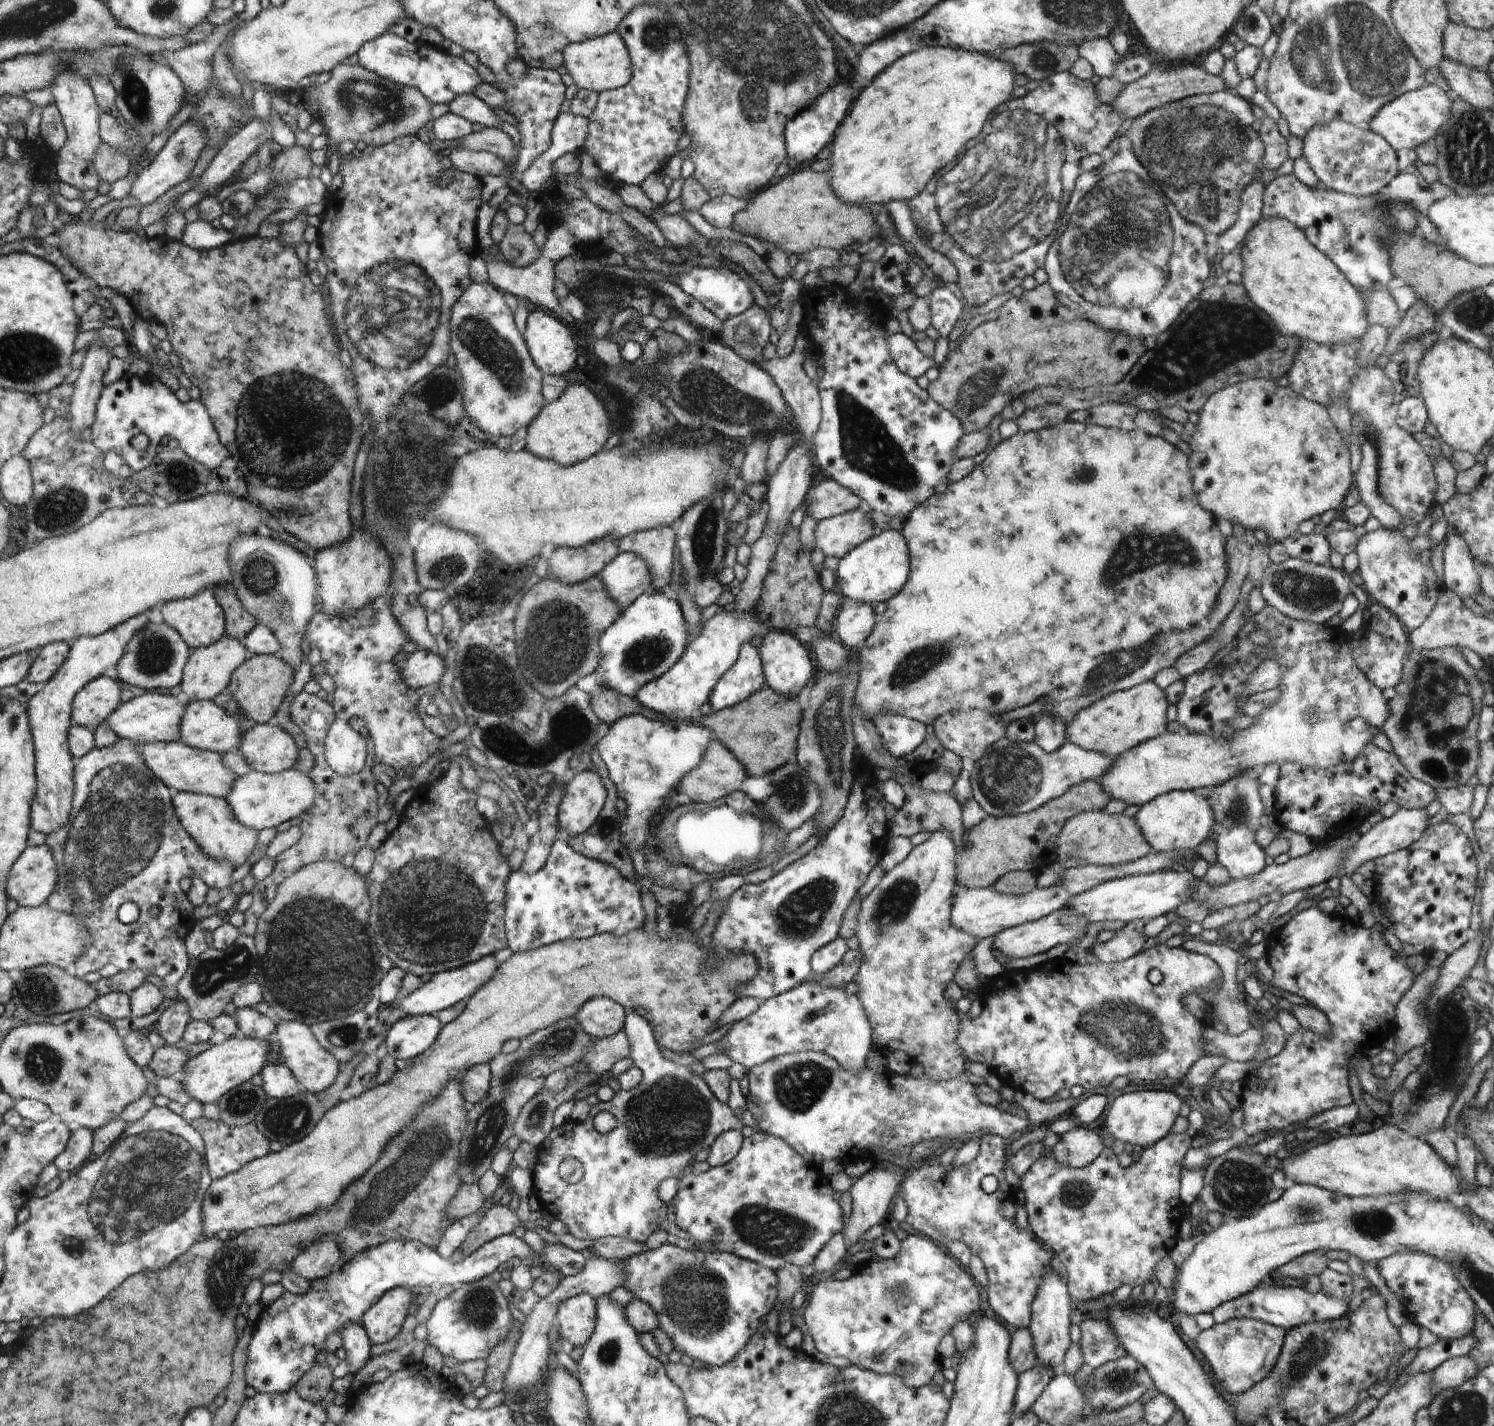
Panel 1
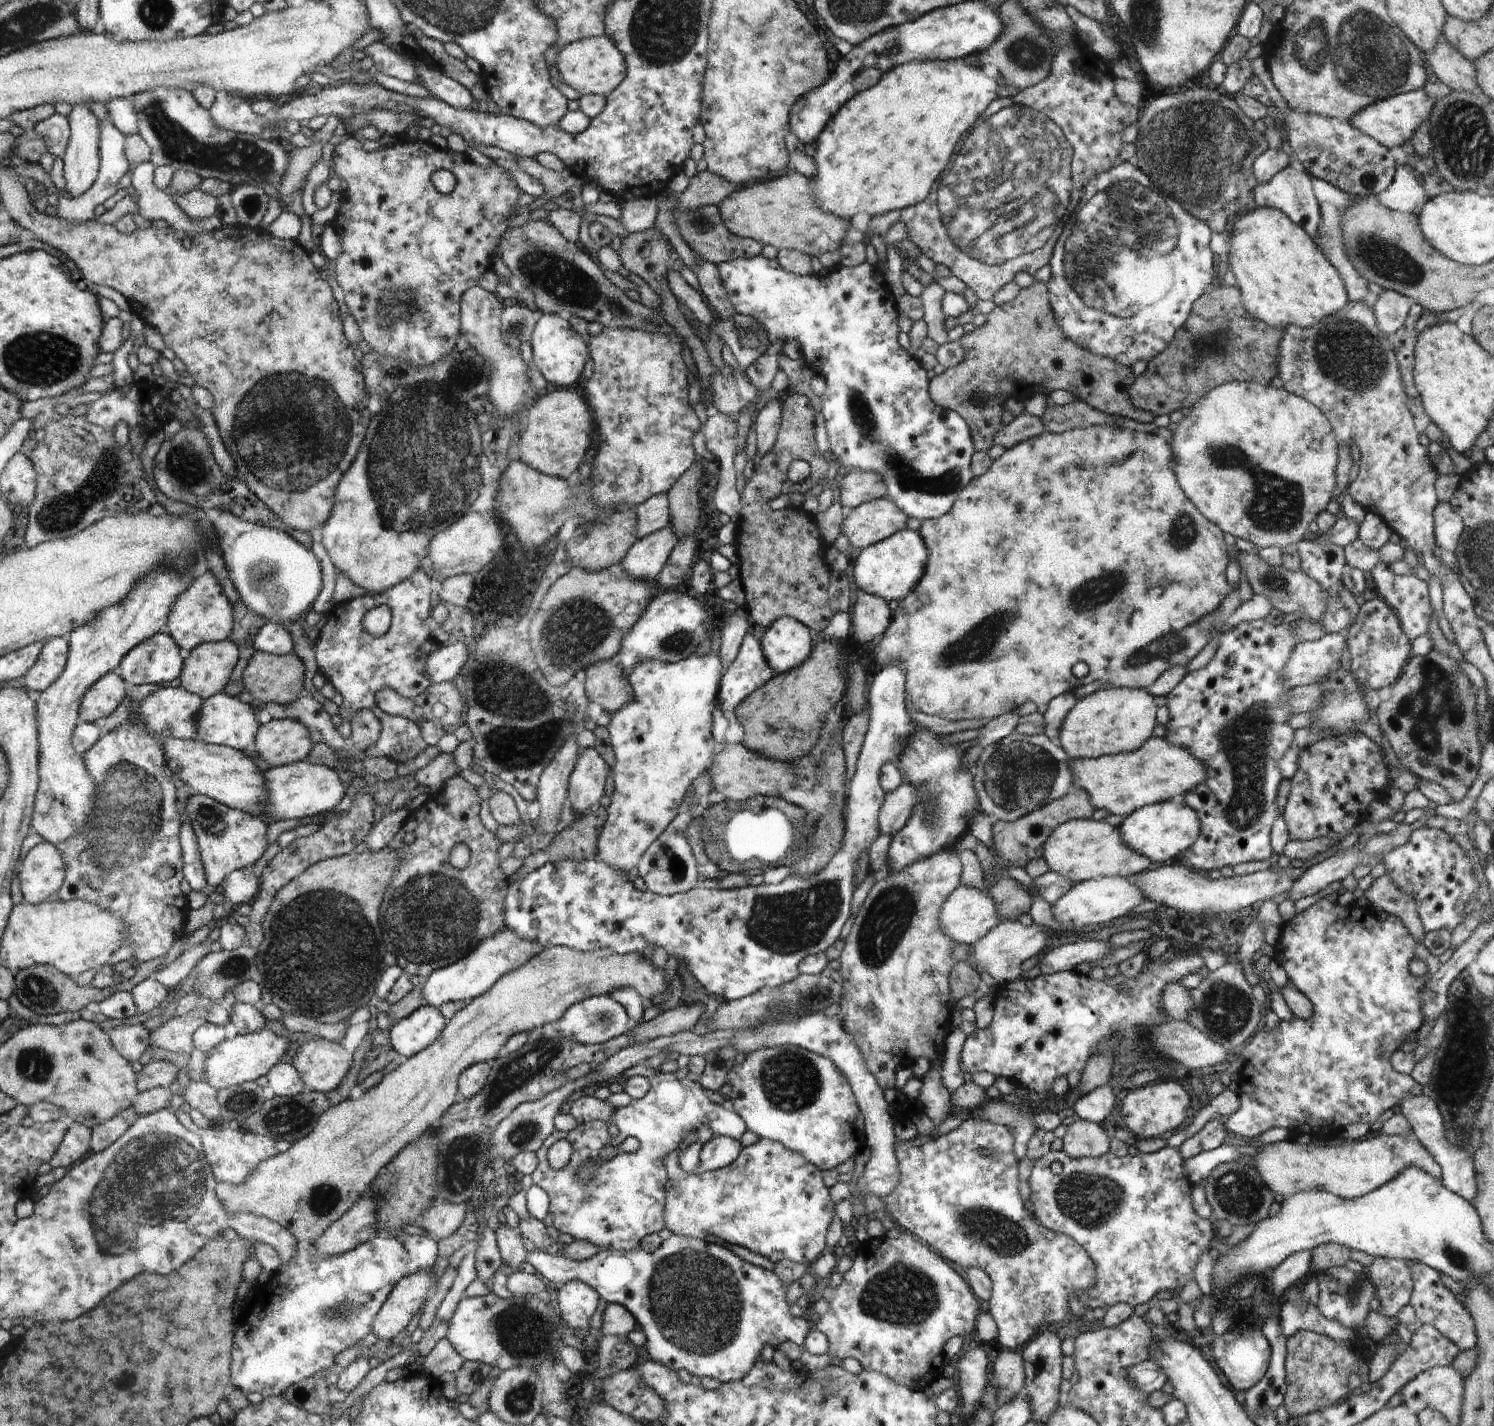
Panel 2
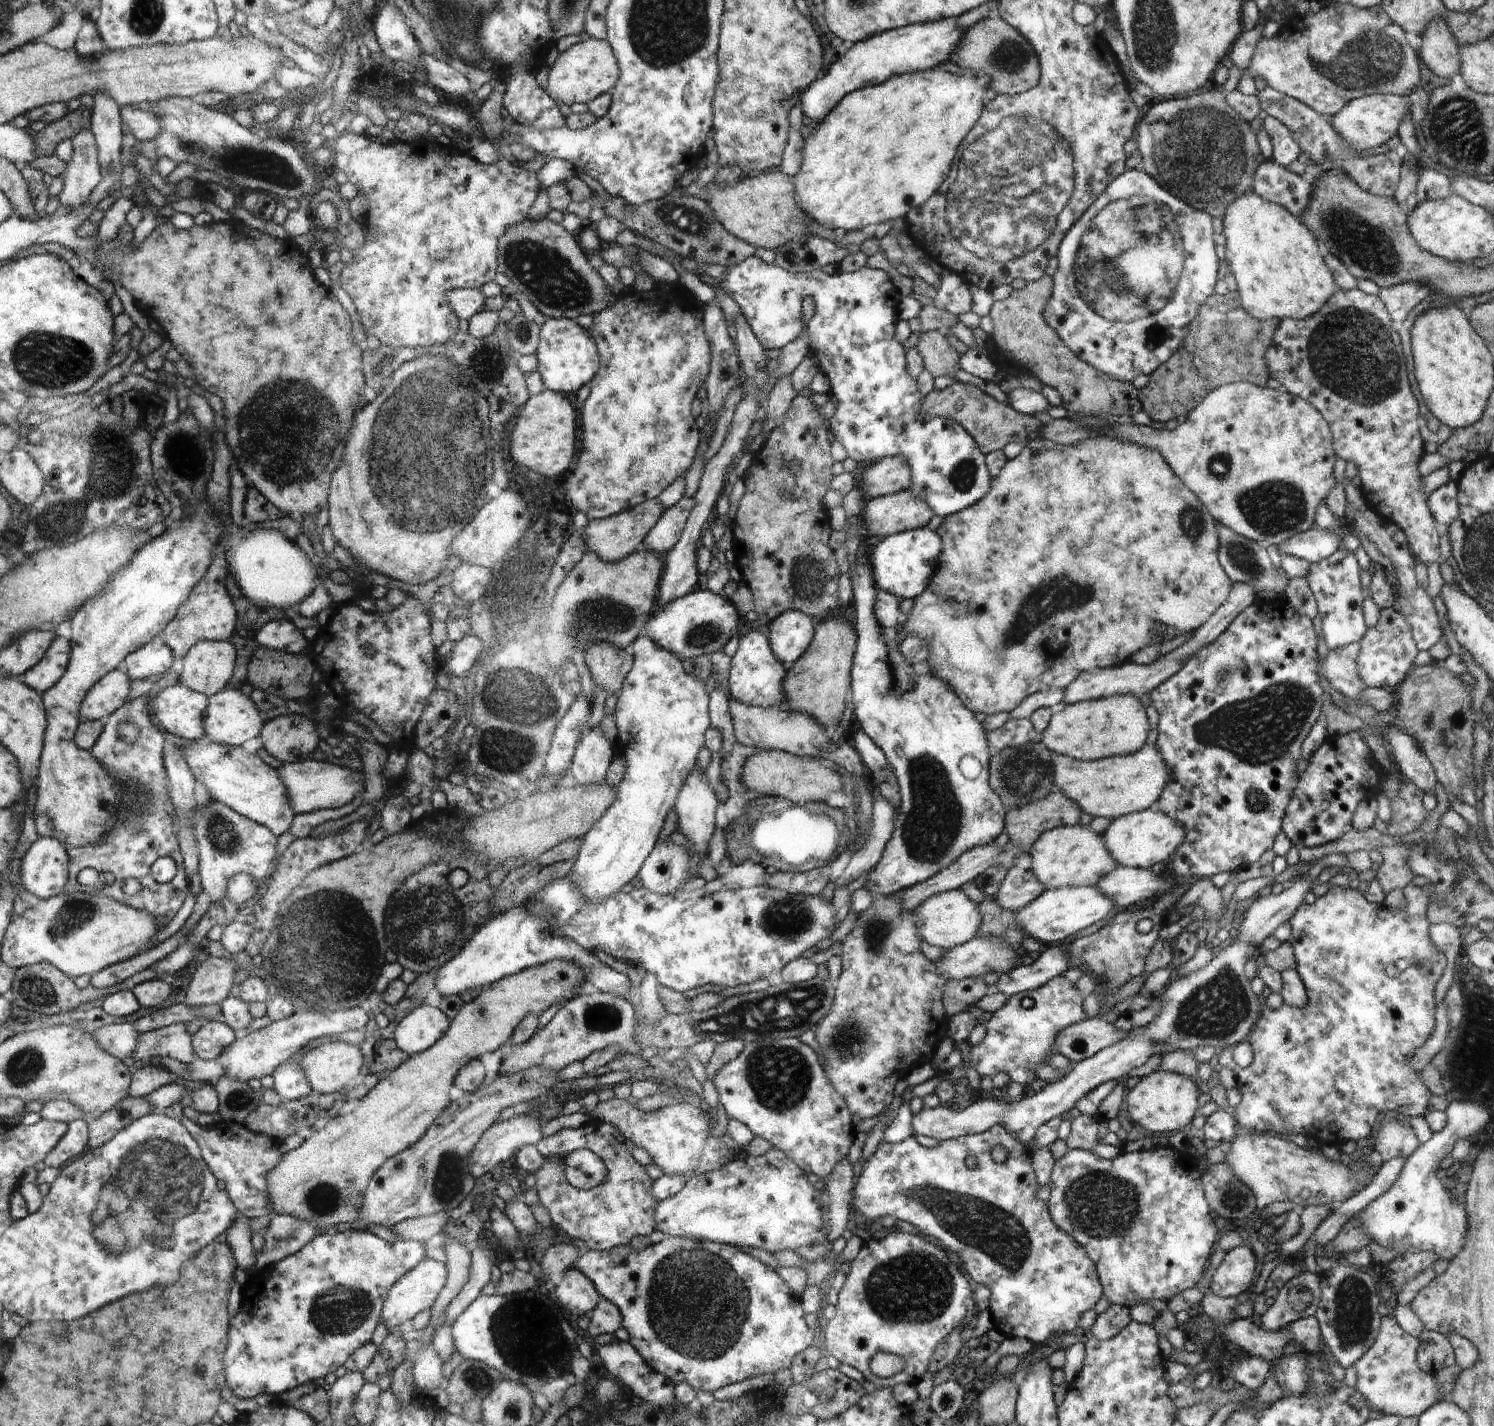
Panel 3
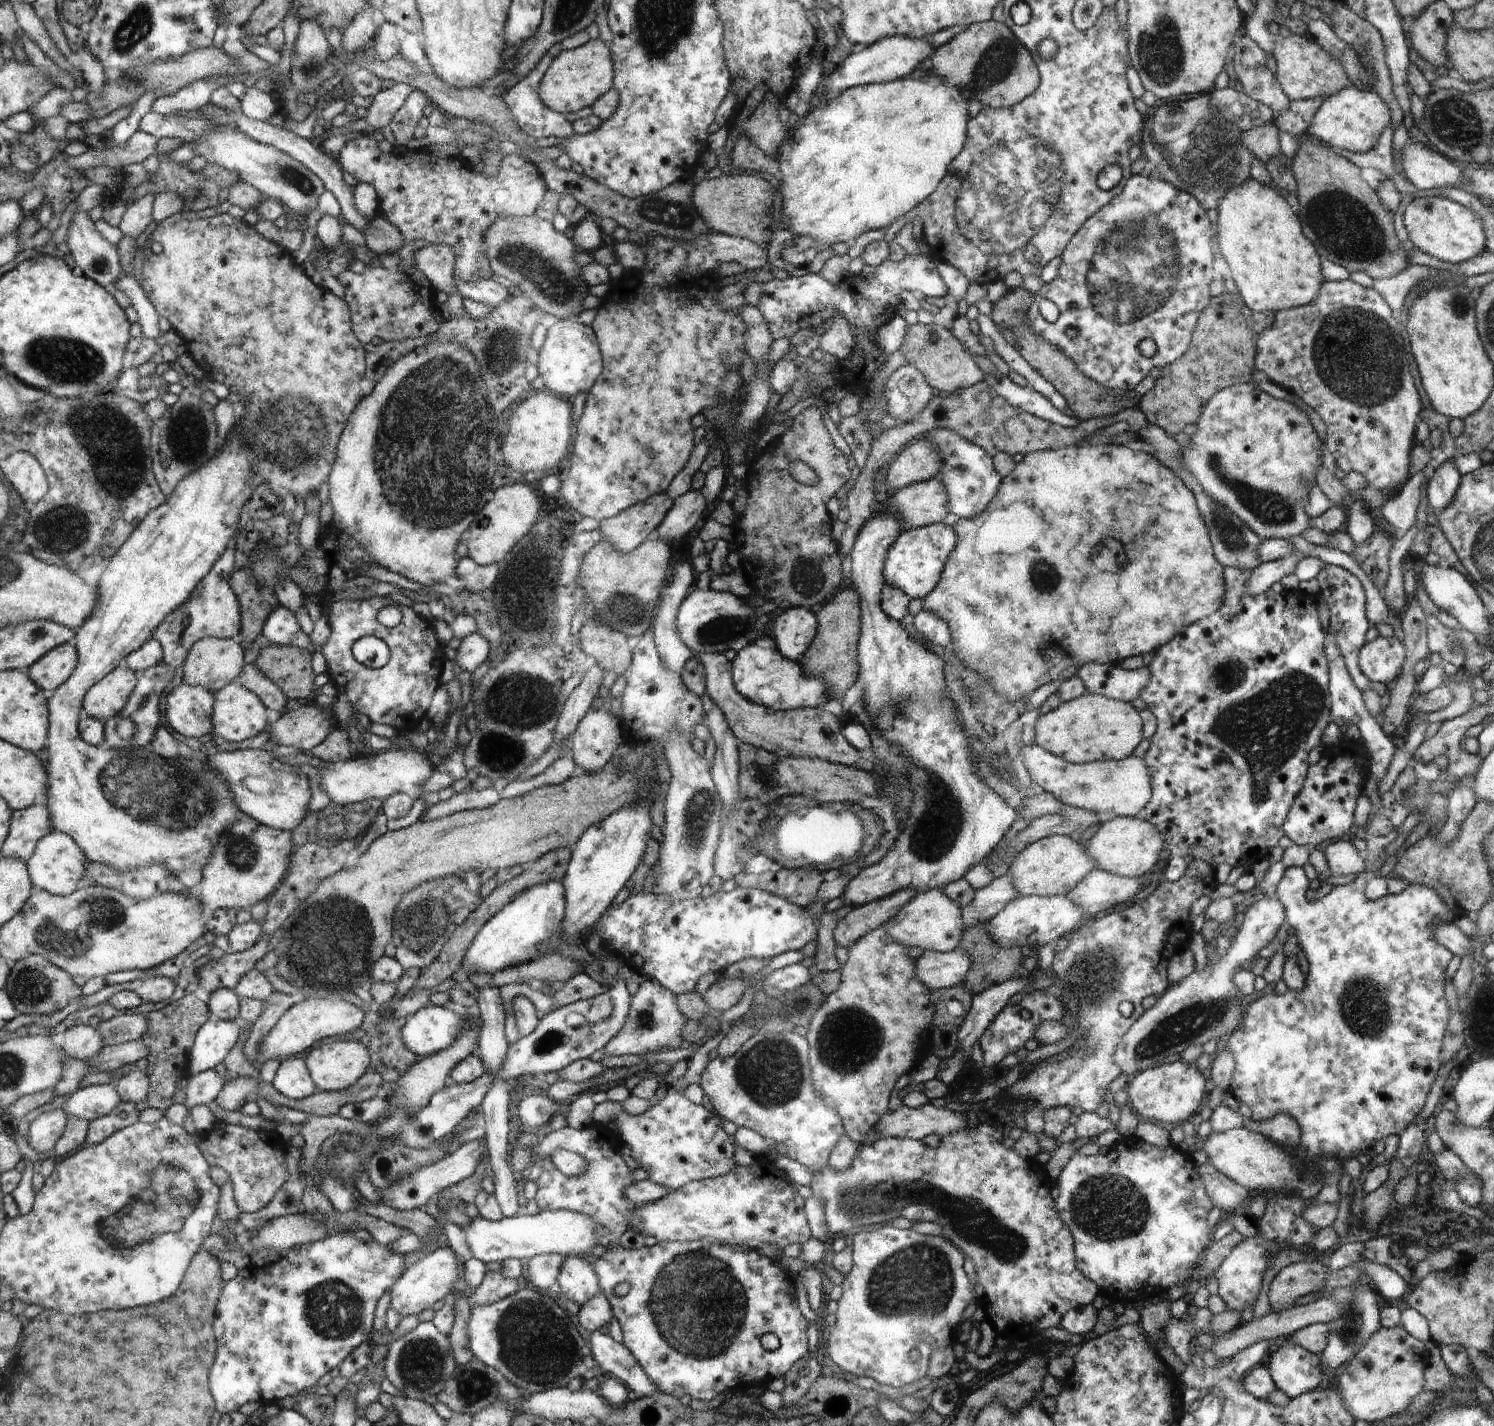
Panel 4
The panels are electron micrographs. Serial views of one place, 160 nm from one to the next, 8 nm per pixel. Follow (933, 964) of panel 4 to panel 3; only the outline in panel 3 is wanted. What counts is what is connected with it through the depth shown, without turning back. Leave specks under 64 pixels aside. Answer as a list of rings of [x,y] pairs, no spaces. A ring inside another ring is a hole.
[[[976,936],[968,943],[949,949],[935,964],[936,970],[942,972],[948,982],[982,977],[988,972],[1004,976],[1020,964],[1020,958],[1000,940]]]

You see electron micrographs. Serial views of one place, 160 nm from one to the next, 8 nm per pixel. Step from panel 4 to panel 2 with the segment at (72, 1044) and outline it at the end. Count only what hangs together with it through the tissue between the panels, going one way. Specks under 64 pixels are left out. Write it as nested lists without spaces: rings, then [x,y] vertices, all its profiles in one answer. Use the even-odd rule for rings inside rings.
[[[144,1025],[136,1026],[120,1026],[111,1033],[112,1039],[115,1041],[116,1048],[123,1053],[123,1056],[132,1063],[139,1066],[139,1060],[146,1054],[146,1050],[152,1047],[151,1030]]]

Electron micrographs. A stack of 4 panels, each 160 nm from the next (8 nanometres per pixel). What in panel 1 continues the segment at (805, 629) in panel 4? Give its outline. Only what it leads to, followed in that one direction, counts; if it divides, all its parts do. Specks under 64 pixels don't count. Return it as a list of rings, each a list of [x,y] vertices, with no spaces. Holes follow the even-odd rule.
[[[774,629],[764,636],[757,647],[762,655],[765,686],[774,690],[776,694],[792,698],[792,694],[800,692],[808,684],[808,680],[812,678],[814,670],[812,670],[808,650],[790,632]]]

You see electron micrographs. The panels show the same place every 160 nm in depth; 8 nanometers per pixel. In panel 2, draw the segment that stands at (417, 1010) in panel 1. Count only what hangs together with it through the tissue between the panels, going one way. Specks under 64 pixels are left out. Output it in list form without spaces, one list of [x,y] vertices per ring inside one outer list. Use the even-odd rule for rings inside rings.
[[[502,928],[496,936],[484,940],[471,955],[435,971],[421,984],[422,996],[428,1006],[436,1009],[448,1002],[464,1001],[467,998],[472,1001],[490,991],[508,972],[514,972],[516,968],[527,964],[542,950],[540,944],[530,942],[526,938],[518,938],[510,928]]]

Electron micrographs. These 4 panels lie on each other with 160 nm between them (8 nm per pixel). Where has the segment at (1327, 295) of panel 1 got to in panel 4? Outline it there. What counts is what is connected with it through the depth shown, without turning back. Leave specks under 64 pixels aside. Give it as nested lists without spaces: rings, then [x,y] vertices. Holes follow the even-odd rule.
[[[1251,176],[1242,184],[1231,188],[1217,206],[1218,219],[1214,228],[1222,258],[1228,263],[1231,278],[1239,295],[1254,312],[1271,312],[1305,305],[1312,299],[1324,282],[1321,276],[1321,260],[1314,245],[1304,236],[1294,209],[1272,187],[1254,180]]]

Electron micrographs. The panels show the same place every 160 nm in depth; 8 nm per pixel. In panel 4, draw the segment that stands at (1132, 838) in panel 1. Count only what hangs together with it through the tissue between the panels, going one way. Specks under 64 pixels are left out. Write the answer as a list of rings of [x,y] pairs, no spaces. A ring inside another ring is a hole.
[[[1052,835],[1041,838],[1027,846],[1006,869],[1013,878],[1013,885],[1020,896],[1067,895],[1072,892],[1084,876],[1095,868],[1091,856],[1069,836]]]

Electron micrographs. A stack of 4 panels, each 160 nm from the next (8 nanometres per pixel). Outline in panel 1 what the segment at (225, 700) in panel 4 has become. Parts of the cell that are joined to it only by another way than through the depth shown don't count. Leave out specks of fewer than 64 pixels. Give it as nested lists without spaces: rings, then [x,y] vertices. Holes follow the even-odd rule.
[[[190,701],[180,718],[183,744],[220,754],[239,750],[240,720],[212,701]]]

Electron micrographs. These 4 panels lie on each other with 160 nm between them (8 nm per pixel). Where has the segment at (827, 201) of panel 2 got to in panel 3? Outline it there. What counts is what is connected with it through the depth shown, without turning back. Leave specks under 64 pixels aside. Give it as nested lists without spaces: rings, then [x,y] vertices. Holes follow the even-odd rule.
[[[949,66],[935,67],[931,70],[906,72],[904,76],[894,76],[896,80],[886,80],[888,84],[876,84],[872,87],[864,87],[852,92],[837,107],[828,112],[827,118],[816,124],[810,131],[809,136],[804,139],[804,150],[802,150],[802,164],[798,174],[794,176],[796,196],[799,197],[799,204],[805,214],[825,228],[842,230],[860,230],[869,224],[874,226],[880,222],[890,222],[905,218],[909,211],[927,203],[929,199],[942,187],[944,178],[950,172],[952,160],[956,158],[956,150],[964,140],[964,136],[972,130],[974,124],[982,114],[984,102],[982,102],[982,90],[976,84],[976,74],[964,71],[957,71]]]

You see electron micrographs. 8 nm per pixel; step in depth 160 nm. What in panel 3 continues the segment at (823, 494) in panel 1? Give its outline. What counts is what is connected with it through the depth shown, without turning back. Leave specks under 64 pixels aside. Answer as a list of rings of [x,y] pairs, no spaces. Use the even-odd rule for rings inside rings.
[[[892,456],[868,467],[860,487],[867,499],[873,499],[908,490],[910,480],[912,476],[904,456]]]

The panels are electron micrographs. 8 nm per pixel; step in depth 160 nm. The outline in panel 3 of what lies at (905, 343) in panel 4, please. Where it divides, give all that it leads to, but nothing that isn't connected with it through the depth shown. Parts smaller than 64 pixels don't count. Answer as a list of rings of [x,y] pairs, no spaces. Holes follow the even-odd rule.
[[[937,330],[925,332],[920,335],[916,350],[923,357],[923,368],[928,370],[934,377],[951,376],[960,370],[960,356],[956,350],[946,342],[943,337],[944,333],[940,334]]]

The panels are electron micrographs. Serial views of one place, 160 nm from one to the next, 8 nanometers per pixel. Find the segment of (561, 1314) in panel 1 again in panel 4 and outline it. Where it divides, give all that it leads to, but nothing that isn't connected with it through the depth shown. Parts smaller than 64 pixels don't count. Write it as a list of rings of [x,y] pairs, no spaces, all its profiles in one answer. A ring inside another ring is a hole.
[[[574,1255],[565,1258],[555,1287],[559,1298],[567,1298],[578,1306],[584,1306],[596,1296],[598,1281],[593,1266]]]

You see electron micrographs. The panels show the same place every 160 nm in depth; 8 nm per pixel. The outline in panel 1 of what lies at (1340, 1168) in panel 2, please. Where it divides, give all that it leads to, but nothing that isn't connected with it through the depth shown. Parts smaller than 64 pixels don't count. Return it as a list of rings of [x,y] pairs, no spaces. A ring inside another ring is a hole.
[[[1388,1121],[1368,1133],[1342,1135],[1301,1154],[1284,1159],[1281,1171],[1295,1184],[1313,1185],[1341,1196],[1388,1196],[1400,1192],[1426,1192],[1438,1200],[1460,1192],[1454,1168],[1420,1138],[1414,1138]]]

